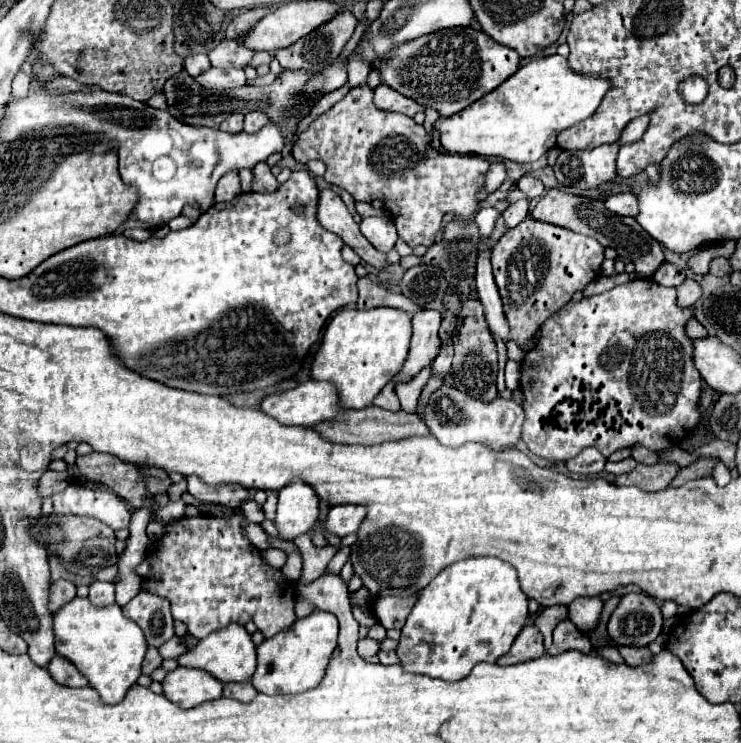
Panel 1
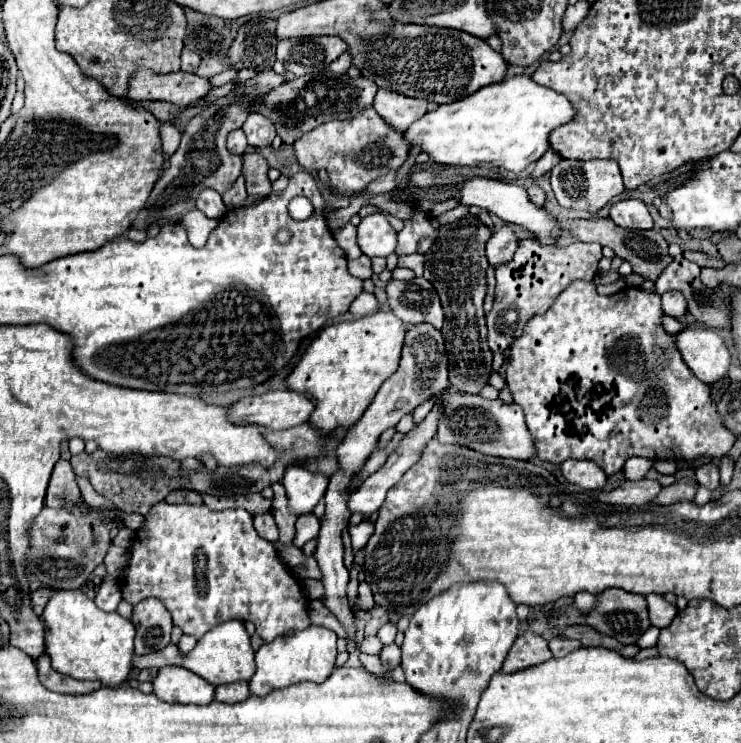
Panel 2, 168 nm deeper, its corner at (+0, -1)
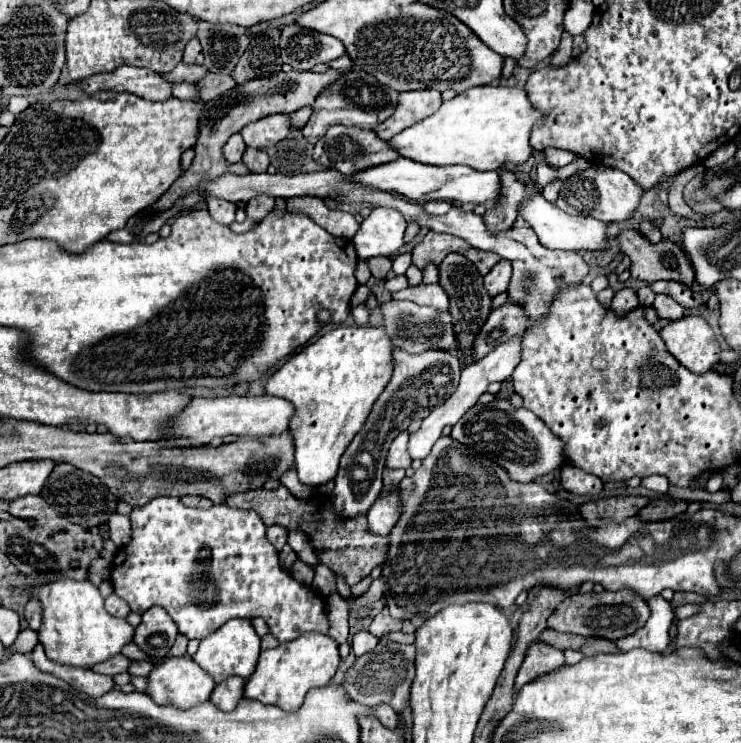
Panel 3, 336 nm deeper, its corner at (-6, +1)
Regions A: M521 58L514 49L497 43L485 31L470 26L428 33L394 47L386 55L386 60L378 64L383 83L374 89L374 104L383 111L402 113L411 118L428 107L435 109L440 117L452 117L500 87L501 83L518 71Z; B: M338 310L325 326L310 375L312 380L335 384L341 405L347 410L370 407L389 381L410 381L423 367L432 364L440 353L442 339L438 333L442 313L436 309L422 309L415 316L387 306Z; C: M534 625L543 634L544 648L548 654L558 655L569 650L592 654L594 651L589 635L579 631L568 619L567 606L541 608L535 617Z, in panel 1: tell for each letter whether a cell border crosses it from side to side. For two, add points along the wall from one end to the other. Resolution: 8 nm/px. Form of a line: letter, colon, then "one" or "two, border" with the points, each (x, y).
A: two, border (383, 83), (412, 98), (424, 108)
B: two, border (412, 316), (408, 353), (394, 379)
C: two, border (567, 618), (563, 618), (552, 630), (551, 643), (547, 650)

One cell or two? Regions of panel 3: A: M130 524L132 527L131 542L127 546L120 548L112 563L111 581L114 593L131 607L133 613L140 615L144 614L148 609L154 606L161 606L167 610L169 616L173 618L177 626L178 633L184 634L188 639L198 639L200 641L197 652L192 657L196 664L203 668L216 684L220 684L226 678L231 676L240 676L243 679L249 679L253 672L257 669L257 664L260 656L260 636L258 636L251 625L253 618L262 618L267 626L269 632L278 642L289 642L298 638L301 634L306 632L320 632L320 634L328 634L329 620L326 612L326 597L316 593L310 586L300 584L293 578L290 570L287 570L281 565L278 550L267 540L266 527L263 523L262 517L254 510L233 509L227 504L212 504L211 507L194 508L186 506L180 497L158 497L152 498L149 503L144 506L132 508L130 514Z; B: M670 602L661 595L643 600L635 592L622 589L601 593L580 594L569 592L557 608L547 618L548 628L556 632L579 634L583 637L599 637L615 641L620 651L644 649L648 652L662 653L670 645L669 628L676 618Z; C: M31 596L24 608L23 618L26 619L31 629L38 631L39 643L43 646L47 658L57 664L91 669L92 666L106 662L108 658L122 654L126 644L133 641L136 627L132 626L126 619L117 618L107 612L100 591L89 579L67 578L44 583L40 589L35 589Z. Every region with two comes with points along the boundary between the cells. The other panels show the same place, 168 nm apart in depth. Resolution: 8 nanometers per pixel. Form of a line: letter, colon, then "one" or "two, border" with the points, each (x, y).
A: two, border (250, 620), (245, 617), (233, 617), (200, 641)
B: two, border (646, 600), (650, 608), (650, 614), (646, 622), (633, 634), (614, 640)
C: two, border (32, 597), (36, 598), (41, 605), (41, 621), (38, 630)

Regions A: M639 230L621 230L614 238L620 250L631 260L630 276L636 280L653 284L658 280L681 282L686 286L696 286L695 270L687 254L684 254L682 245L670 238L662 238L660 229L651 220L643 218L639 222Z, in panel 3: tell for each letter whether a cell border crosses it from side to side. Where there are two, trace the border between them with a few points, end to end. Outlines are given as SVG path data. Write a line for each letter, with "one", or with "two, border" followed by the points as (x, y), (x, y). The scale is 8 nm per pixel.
A: two, border (640, 230), (653, 243), (658, 242), (662, 238)

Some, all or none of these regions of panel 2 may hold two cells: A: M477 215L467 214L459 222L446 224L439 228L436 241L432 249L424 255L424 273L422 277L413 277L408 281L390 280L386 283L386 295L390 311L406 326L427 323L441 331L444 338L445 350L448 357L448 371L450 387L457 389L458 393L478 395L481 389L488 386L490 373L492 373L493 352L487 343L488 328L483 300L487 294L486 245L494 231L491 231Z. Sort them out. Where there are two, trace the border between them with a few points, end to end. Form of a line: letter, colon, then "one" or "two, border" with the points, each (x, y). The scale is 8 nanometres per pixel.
A: two, border (422, 277), (433, 286), (438, 296), (443, 313), (440, 329)

